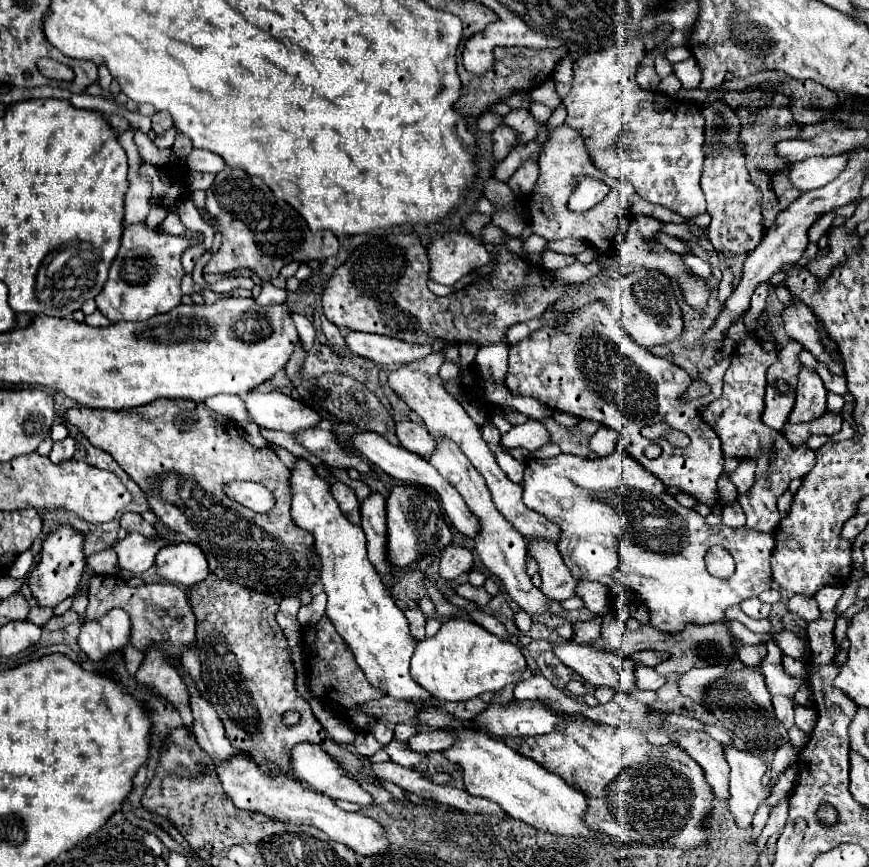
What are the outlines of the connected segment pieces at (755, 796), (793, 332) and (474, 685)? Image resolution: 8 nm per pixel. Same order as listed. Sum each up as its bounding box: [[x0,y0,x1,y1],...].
[[724,745,770,827],[784,299,844,375],[410,619,526,701]]

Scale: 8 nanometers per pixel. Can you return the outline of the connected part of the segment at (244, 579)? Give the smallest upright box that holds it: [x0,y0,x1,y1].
[62,399,314,599]

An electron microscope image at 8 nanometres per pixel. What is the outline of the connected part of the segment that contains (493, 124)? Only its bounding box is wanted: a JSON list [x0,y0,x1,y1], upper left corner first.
[478,113,502,133]

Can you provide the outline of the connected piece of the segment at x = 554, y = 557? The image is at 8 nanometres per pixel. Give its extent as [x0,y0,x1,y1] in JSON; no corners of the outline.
[526,537,578,601]

